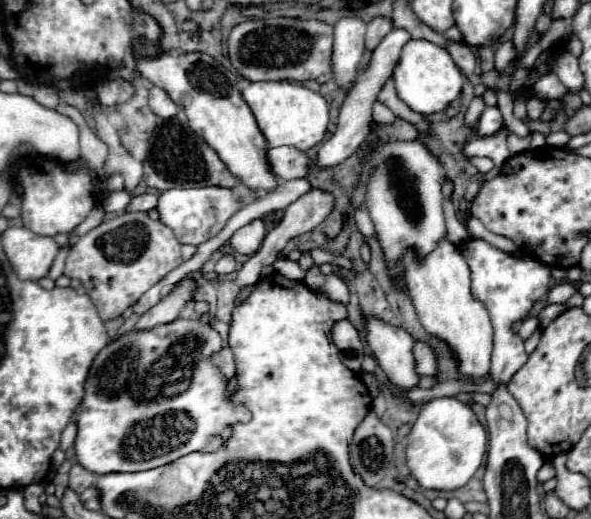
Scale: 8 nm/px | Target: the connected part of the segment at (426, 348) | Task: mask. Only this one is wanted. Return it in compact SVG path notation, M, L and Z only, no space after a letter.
M417 341L415 347L413 347L413 353L415 353L415 359L417 359L417 371L421 375L435 377L439 373L439 359L437 359L435 349L429 343Z

